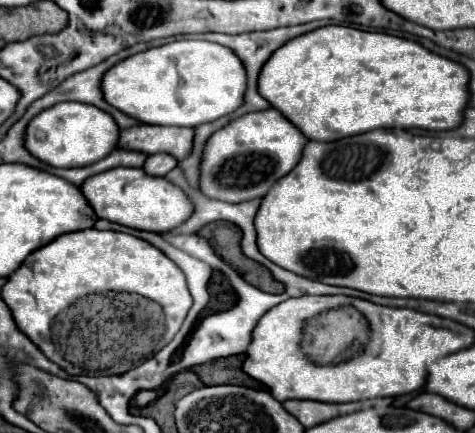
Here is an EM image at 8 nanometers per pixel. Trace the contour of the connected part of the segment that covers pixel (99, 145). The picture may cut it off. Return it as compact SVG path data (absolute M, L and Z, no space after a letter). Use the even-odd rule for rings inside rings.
M61 102L31 118L25 128L25 148L31 156L55 168L89 166L117 148L117 130L119 126L107 112L81 102Z

